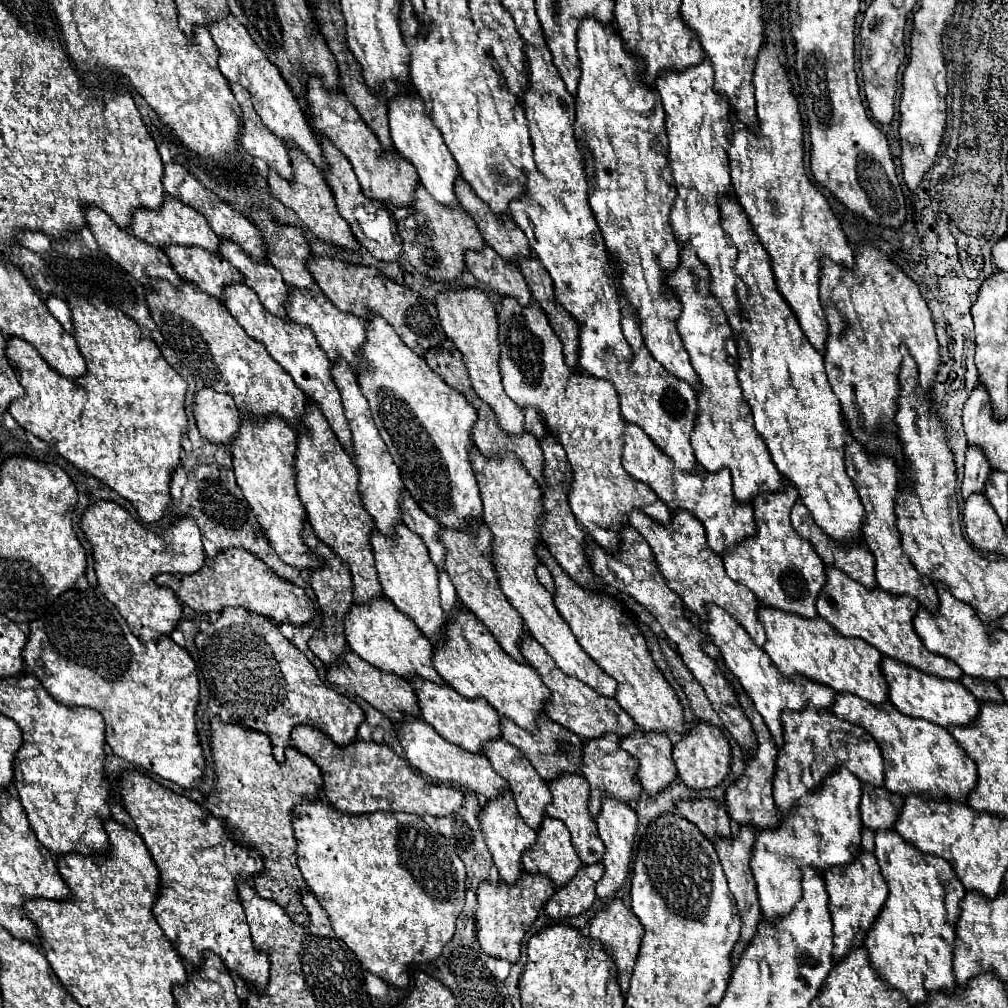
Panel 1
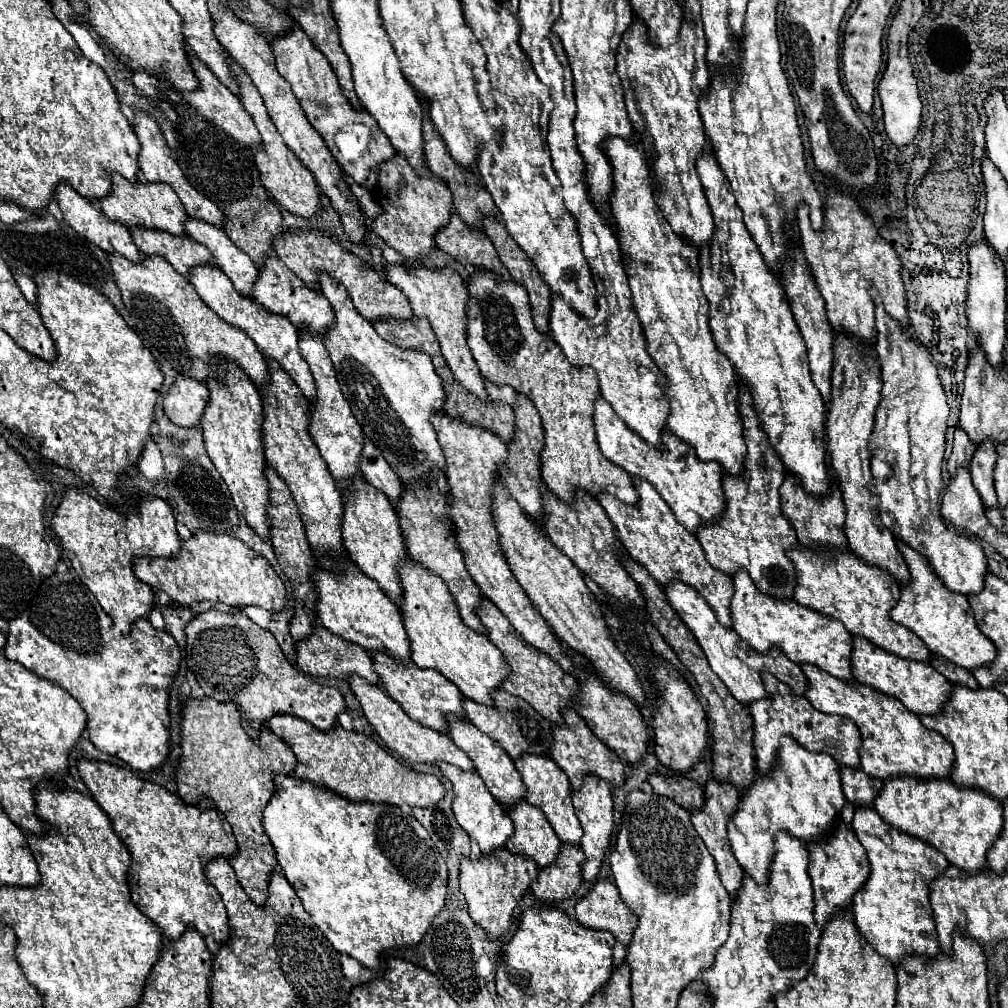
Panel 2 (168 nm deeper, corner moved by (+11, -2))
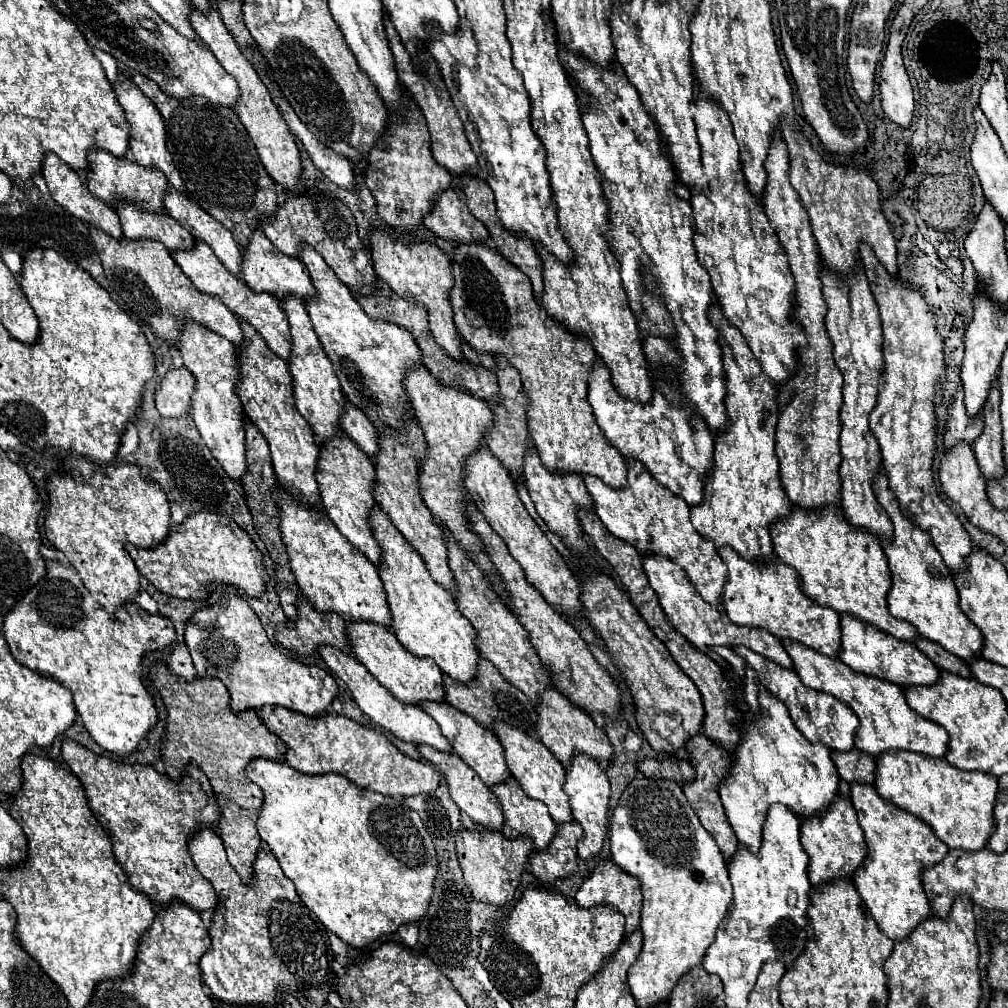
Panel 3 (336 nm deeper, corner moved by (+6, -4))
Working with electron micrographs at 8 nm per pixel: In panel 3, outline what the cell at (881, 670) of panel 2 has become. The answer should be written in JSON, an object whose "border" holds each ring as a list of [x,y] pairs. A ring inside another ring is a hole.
{"border":[[[841,614],[841,652],[839,658],[849,668],[853,668],[859,674],[875,676],[881,680],[887,680],[891,684],[897,684],[901,688],[909,686],[933,686],[939,680],[939,668],[927,660],[925,654],[921,654],[915,644],[901,642],[849,614]]]}

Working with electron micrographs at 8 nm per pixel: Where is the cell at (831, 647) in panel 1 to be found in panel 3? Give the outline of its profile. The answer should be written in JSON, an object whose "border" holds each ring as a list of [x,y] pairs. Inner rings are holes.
{"border":[[[733,548],[717,550],[727,564],[727,582],[723,592],[723,606],[733,624],[763,628],[781,640],[793,640],[817,650],[829,658],[839,658],[841,650],[841,616],[829,606],[819,606],[803,596],[799,576],[787,564],[775,560],[773,564],[747,562],[733,552]]]}

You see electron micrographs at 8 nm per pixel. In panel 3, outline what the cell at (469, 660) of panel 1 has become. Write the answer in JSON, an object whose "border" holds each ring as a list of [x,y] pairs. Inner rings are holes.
{"border":[[[379,506],[373,508],[369,526],[373,528],[377,542],[383,548],[379,576],[387,592],[389,608],[393,612],[393,634],[413,656],[433,658],[439,668],[453,680],[461,684],[471,682],[477,676],[477,666],[481,660],[481,652],[475,644],[477,632],[473,624],[461,616],[455,606],[455,598],[431,578],[421,554],[411,548],[405,536],[389,522],[387,514]]]}

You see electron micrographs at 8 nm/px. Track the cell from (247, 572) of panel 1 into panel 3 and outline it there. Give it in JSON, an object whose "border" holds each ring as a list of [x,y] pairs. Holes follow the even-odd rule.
{"border":[[[197,512],[197,514],[187,516],[187,520],[183,524],[171,526],[171,532],[161,546],[151,548],[151,550],[143,550],[143,548],[127,544],[125,548],[131,554],[139,574],[145,576],[159,592],[163,592],[167,596],[189,598],[189,600],[205,600],[211,594],[209,588],[221,584],[225,588],[233,586],[235,590],[251,596],[251,598],[261,598],[263,592],[265,592],[265,586],[267,586],[267,582],[263,580],[263,576],[267,576],[267,568],[263,564],[263,554],[257,550],[257,546],[249,538],[249,534],[225,516],[217,516],[217,514],[209,514],[209,512]]]}

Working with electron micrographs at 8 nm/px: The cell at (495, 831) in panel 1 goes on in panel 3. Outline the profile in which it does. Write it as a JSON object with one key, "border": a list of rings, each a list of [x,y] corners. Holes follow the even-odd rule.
{"border":[[[417,746],[417,750],[421,752],[421,756],[431,762],[433,766],[437,766],[445,778],[447,778],[447,784],[449,784],[449,794],[453,798],[453,802],[459,806],[461,812],[465,812],[477,826],[481,826],[483,830],[491,830],[491,832],[499,832],[503,828],[503,812],[501,812],[501,806],[497,802],[497,796],[491,792],[489,786],[485,786],[481,782],[481,778],[473,772],[473,768],[469,768],[457,754],[447,754],[447,752],[439,752],[439,750],[433,750],[431,746]]]}

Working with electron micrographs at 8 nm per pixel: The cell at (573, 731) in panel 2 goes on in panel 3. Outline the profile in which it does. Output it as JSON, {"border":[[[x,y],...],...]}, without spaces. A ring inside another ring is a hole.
{"border":[[[549,688],[541,694],[541,704],[537,706],[539,722],[537,722],[537,734],[541,742],[555,754],[555,758],[565,766],[565,770],[571,768],[573,756],[585,754],[597,762],[611,762],[613,760],[613,746],[605,734],[603,728],[599,728],[593,718],[587,712],[581,712],[577,706],[573,706],[561,692],[555,688]]]}

